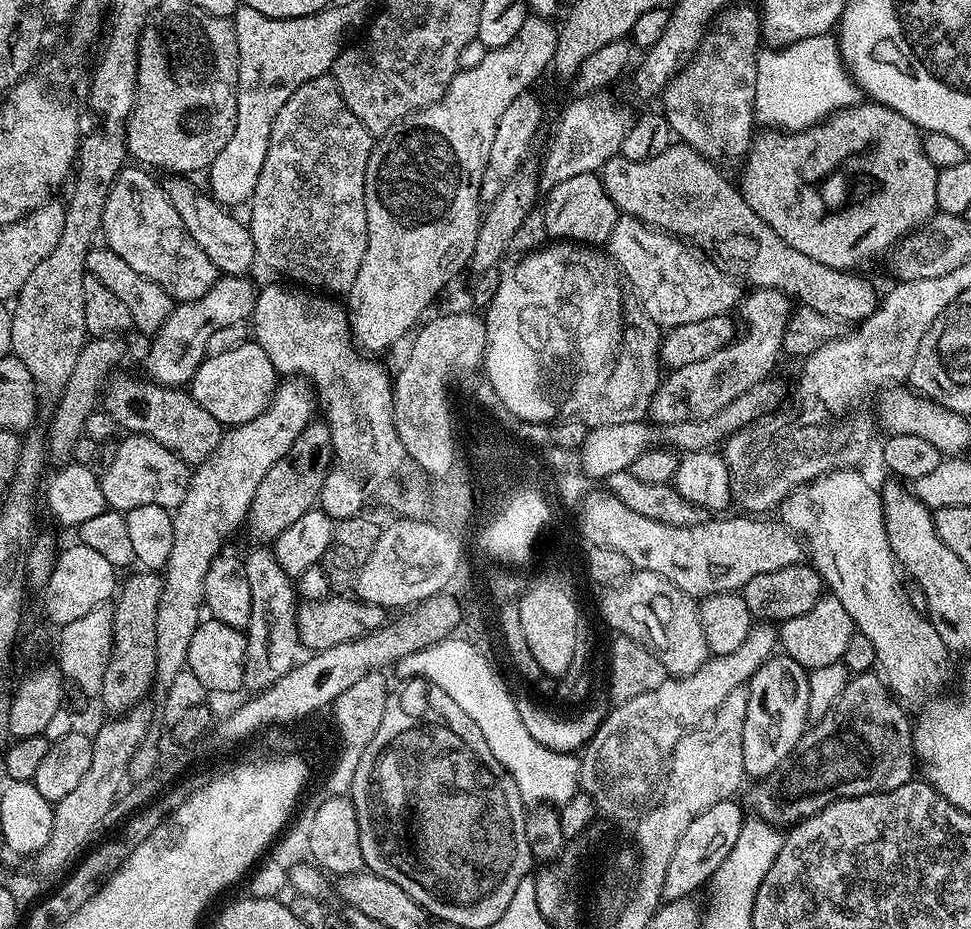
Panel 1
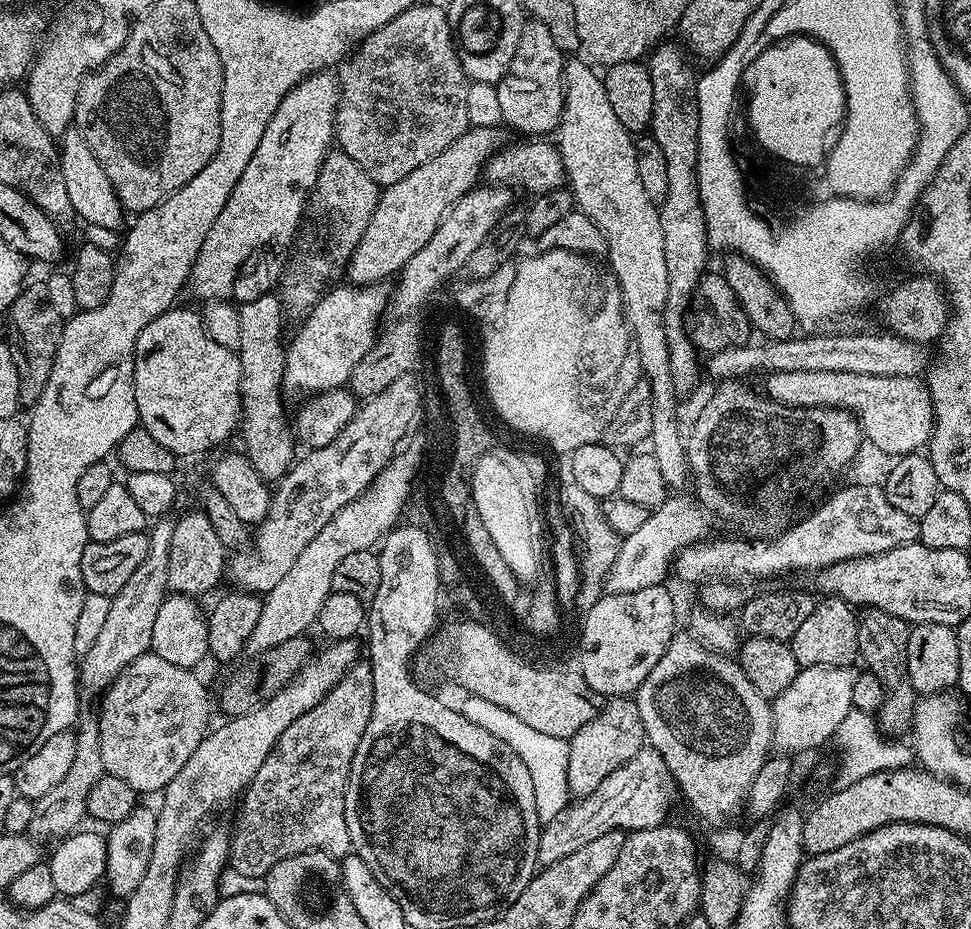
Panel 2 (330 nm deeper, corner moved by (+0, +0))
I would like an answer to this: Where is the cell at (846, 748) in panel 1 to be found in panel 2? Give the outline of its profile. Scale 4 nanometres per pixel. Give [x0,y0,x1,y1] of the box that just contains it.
[858,608,918,738]

